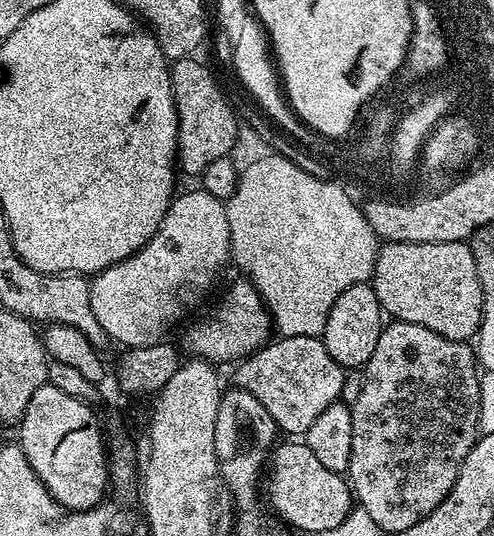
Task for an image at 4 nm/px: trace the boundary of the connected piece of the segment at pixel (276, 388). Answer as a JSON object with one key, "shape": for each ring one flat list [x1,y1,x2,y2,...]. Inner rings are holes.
{"shape":[[311,336,270,340,249,357,240,359,235,369,232,385,251,392,271,412,271,420,275,420,278,431,285,436,304,436,324,409,342,397,347,374,346,367,331,360,324,341]]}

